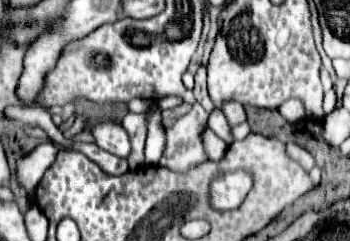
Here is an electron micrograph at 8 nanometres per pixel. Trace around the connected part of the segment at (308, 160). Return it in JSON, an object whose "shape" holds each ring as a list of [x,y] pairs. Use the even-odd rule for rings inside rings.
{"shape":[[[287,143],[287,153],[297,159],[299,163],[303,163],[303,167],[307,167],[307,171],[315,166],[315,159],[305,147],[297,145],[297,143]]]}

